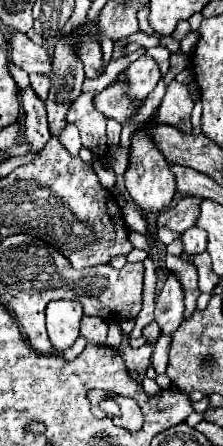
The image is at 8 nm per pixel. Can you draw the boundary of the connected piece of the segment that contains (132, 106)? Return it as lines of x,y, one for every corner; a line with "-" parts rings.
122,78
94,96
94,108
98,108
98,112
102,112
106,118
114,118
120,124
124,124
138,110
138,106
140,102
128,100
126,84

